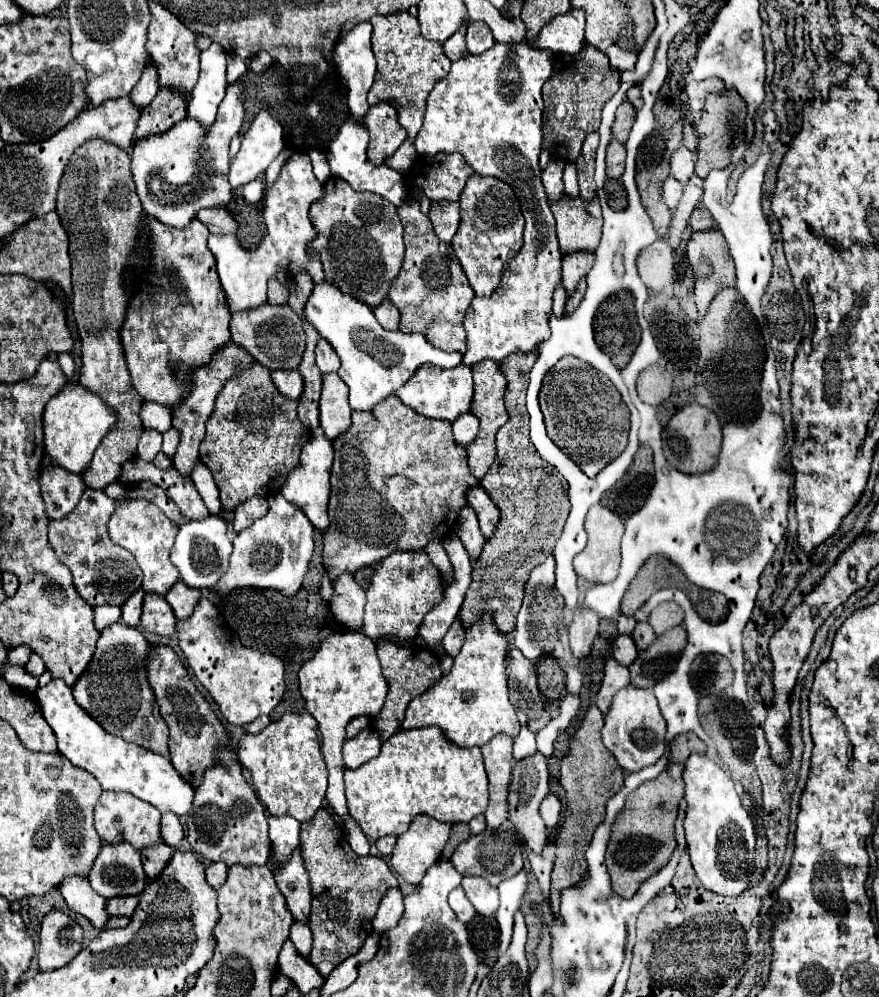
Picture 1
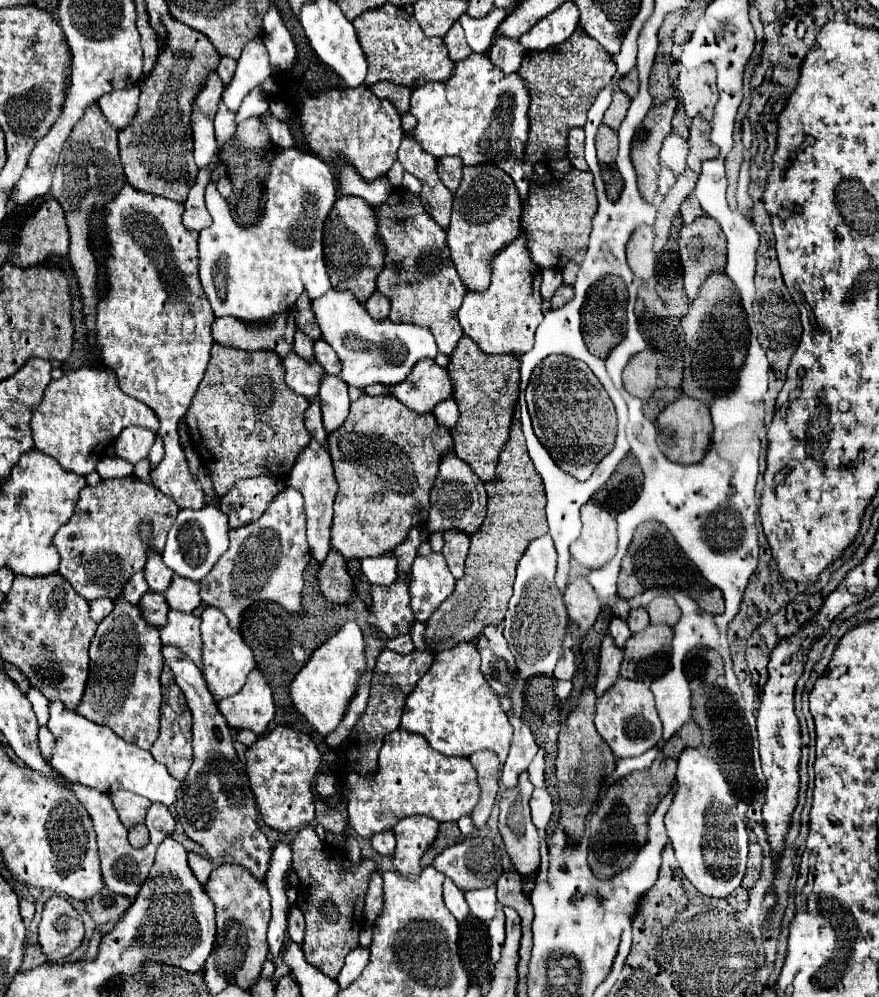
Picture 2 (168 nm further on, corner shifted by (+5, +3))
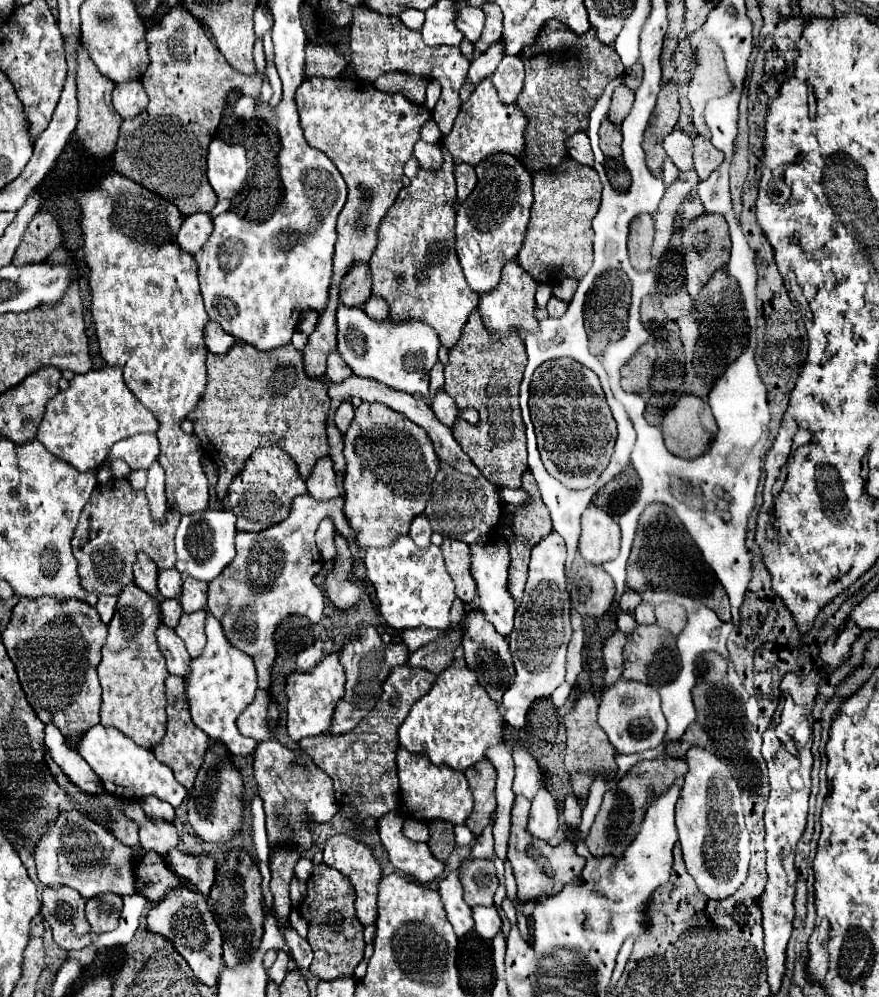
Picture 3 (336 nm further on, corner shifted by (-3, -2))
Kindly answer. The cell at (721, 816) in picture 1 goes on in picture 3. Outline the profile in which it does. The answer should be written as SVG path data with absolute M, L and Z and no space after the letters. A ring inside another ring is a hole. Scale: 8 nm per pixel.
M692 747L686 753L688 773L676 803L676 827L688 873L710 899L730 897L748 875L750 835L744 825L740 787L728 767L708 749Z

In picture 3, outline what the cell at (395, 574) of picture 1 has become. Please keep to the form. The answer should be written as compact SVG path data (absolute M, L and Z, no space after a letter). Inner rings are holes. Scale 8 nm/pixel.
M418 515L412 519L410 523L410 533L412 541L418 545L418 547L428 547L430 545L430 535L432 535L432 529L430 529L430 523L424 515Z

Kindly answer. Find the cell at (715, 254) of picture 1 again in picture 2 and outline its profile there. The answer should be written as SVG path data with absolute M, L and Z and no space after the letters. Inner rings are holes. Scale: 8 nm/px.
M708 216L696 218L692 224L684 224L680 230L680 262L684 266L684 288L686 296L694 300L700 286L712 272L726 268L726 238L720 230L720 224Z

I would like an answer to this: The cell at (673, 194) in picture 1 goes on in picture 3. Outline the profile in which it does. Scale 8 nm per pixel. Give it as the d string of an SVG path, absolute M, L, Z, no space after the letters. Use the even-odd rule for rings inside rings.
M666 159L662 165L662 181L664 185L672 185L676 179L678 179L678 167L670 159Z

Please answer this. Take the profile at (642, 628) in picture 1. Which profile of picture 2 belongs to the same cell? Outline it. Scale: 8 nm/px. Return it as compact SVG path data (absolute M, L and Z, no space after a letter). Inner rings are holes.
M634 608L634 610L630 610L630 616L628 616L626 622L628 622L630 632L632 632L632 634L638 634L638 632L642 632L642 630L650 624L648 612L646 612L644 608Z

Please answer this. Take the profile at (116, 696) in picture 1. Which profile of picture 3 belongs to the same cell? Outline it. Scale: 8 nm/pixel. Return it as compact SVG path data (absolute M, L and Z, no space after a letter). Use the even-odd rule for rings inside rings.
M134 581L122 587L108 637L102 647L98 679L102 685L102 725L112 725L136 745L154 749L166 733L164 679L168 669L156 647L156 623L160 623L160 599L144 593Z

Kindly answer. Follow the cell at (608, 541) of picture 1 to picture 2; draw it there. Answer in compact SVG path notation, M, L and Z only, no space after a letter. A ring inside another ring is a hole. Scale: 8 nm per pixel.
M588 502L582 506L582 534L570 546L572 558L594 570L608 564L616 554L616 520L602 506Z

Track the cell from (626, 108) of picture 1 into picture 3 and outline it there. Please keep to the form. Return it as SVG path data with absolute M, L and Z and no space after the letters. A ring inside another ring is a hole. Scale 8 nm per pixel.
M618 85L612 93L612 103L610 103L610 111L608 111L610 121L620 125L626 119L628 111L632 109L632 103L634 103L634 93L626 85Z

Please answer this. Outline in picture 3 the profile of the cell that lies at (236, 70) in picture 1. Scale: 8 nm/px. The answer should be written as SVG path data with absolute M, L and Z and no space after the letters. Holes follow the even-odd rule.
M194 213L184 219L178 231L178 247L184 253L194 255L210 237L212 233L212 219L208 213Z

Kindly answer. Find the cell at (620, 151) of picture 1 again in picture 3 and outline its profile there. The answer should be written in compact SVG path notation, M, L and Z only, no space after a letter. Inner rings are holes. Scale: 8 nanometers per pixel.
M604 119L600 125L600 149L606 157L620 157L622 155L622 135L620 135L620 127L614 125L612 121Z

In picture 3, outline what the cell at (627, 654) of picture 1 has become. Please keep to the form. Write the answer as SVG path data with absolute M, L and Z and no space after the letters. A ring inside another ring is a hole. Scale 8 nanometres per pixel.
M620 613L620 615L618 615L618 629L624 631L626 635L632 633L632 631L636 629L636 625L638 625L638 623L634 621L634 615L628 615L628 613Z

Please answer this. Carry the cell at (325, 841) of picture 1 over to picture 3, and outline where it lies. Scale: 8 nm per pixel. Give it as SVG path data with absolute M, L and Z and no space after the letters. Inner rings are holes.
M320 863L314 867L312 877L308 879L308 895L300 905L300 915L308 921L308 943L314 951L314 961L310 973L322 981L332 981L344 975L352 975L356 965L364 957L364 927L356 919L354 911L354 891L348 879L338 875L336 869Z

